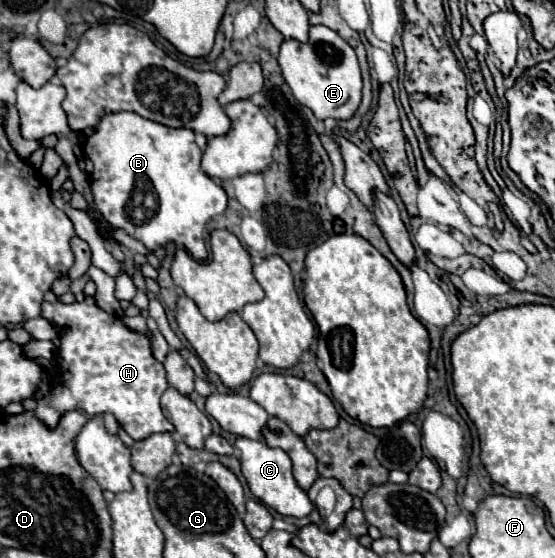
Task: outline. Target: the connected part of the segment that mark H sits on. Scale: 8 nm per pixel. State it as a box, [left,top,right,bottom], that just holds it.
[36,297,174,441]

